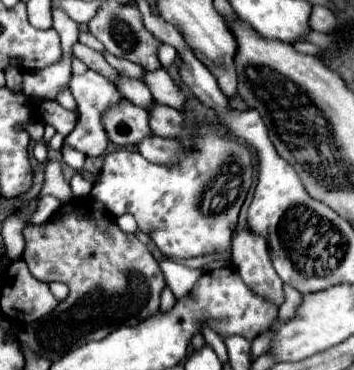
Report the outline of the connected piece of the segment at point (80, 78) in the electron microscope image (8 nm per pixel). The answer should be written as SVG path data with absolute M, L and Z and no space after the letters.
M91 69L85 71L83 75L71 75L69 89L71 89L71 95L75 97L75 101L79 103L79 121L77 121L77 127L65 137L65 143L69 143L71 147L75 147L77 151L81 151L89 157L99 157L107 149L107 133L101 125L101 115L107 107L111 107L115 101L119 101L121 95L111 81L107 81L103 75L91 71Z

